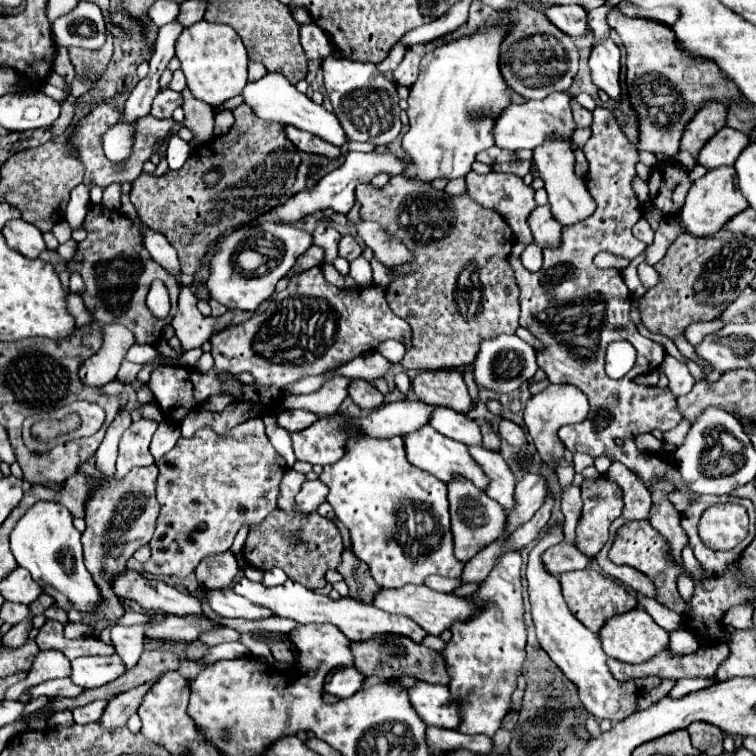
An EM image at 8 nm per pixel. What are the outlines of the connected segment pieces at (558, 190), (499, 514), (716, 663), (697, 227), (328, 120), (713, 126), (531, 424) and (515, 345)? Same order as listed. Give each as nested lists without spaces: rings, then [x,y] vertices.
[[[547,142],[539,148],[535,148],[533,160],[537,162],[539,174],[545,180],[545,190],[547,190],[547,196],[549,196],[551,214],[561,226],[577,224],[577,222],[589,218],[595,212],[597,204],[591,198],[591,194],[587,192],[587,186],[585,186],[583,178],[575,178],[575,174],[573,174],[576,159],[571,144],[567,144],[567,142]]]
[[[455,480],[455,484],[449,486],[449,514],[451,514],[451,534],[455,544],[455,556],[457,560],[471,560],[483,546],[497,540],[507,526],[505,510],[495,504],[485,492],[479,492],[473,484],[467,484],[467,480]]]
[[[717,644],[705,649],[699,648],[699,652],[693,652],[691,656],[673,658],[669,652],[661,652],[653,658],[649,658],[643,664],[633,664],[627,668],[625,662],[619,662],[615,658],[607,658],[607,666],[611,674],[621,680],[635,680],[643,676],[659,676],[659,678],[689,678],[689,676],[709,676],[713,678],[717,674],[717,668],[729,658],[728,644]]]
[[[727,166],[727,168],[709,170],[703,178],[699,178],[691,186],[687,200],[683,204],[683,210],[681,210],[681,222],[685,224],[687,234],[697,236],[697,238],[711,236],[719,232],[733,216],[737,216],[739,212],[747,208],[745,196],[739,192],[739,186],[733,186],[733,184],[735,184],[735,170]]]
[[[269,72],[261,80],[249,82],[243,90],[243,98],[245,98],[245,104],[255,108],[255,114],[263,120],[273,120],[273,122],[281,122],[287,126],[295,126],[295,128],[311,132],[311,134],[315,134],[335,146],[343,146],[347,142],[347,134],[341,128],[337,116],[333,112],[327,112],[321,104],[315,104],[309,96],[301,94],[291,82],[285,80],[285,76]]]
[[[705,102],[699,112],[695,114],[695,118],[687,124],[683,136],[681,136],[681,144],[679,150],[687,150],[693,156],[699,154],[699,150],[703,148],[703,144],[725,126],[725,118],[727,118],[727,108],[723,108],[723,104],[719,102]]]
[[[549,384],[545,390],[541,390],[539,394],[531,396],[531,400],[527,402],[525,410],[523,410],[523,416],[525,416],[525,426],[543,458],[545,464],[549,464],[551,468],[555,466],[555,460],[563,458],[563,444],[557,436],[557,430],[561,424],[575,424],[579,420],[585,420],[587,416],[587,408],[589,408],[589,402],[587,402],[587,396],[583,396],[583,392],[579,392],[579,388],[575,386],[555,386],[555,384]]]
[[[499,334],[495,338],[485,338],[473,362],[473,376],[477,380],[477,386],[483,386],[493,392],[503,392],[503,394],[511,394],[519,390],[523,382],[529,382],[535,376],[535,372],[537,372],[535,348],[525,340],[521,340],[517,334],[513,336]]]

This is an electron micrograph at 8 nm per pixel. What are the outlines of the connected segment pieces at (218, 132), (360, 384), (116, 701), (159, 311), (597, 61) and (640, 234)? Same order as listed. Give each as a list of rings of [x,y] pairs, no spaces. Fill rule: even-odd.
[[[231,110],[219,112],[215,116],[215,128],[213,128],[213,136],[225,136],[229,132],[229,128],[233,126],[233,114]]]
[[[353,380],[353,384],[349,386],[349,396],[363,410],[375,410],[383,404],[383,394],[365,380]]]
[[[153,678],[153,680],[149,680],[149,682],[141,684],[141,686],[135,686],[135,688],[127,690],[127,692],[117,694],[115,698],[111,698],[109,704],[107,704],[107,708],[105,708],[105,712],[103,712],[103,716],[101,716],[103,728],[111,730],[111,728],[117,728],[117,726],[127,724],[129,716],[137,712],[137,708],[141,706],[145,694],[149,692],[149,688],[151,688],[157,680],[159,680],[159,678]]]
[[[155,280],[153,284],[151,284],[151,290],[149,290],[149,294],[147,294],[147,306],[149,306],[149,310],[155,314],[155,316],[159,316],[159,318],[165,318],[167,316],[167,312],[169,312],[169,294],[167,294],[167,288],[165,288],[165,284],[161,282],[161,280]]]
[[[605,40],[599,48],[591,50],[589,68],[593,84],[603,90],[611,100],[621,100],[621,86],[619,86],[619,72],[621,72],[621,52],[613,40]]]
[[[641,218],[641,220],[635,224],[635,228],[633,228],[633,236],[639,238],[641,242],[645,242],[647,246],[653,242],[653,230],[651,230],[651,226],[647,224],[645,218]]]

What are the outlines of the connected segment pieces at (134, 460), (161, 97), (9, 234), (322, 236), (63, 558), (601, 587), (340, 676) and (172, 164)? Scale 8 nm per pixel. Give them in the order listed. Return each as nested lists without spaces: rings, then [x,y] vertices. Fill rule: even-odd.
[[[141,418],[133,422],[121,437],[116,461],[115,478],[123,478],[133,466],[151,466],[153,458],[149,452],[151,436],[157,430],[157,422]]]
[[[161,90],[157,94],[157,98],[153,100],[151,114],[155,118],[169,118],[177,106],[181,106],[181,94],[177,94],[173,90]]]
[[[11,220],[1,228],[1,234],[7,240],[7,246],[21,252],[27,258],[37,258],[45,250],[43,234],[39,228],[25,220]]]
[[[317,226],[311,236],[317,246],[325,248],[325,260],[333,264],[333,260],[337,258],[337,244],[341,240],[341,234],[331,226]]]
[[[35,502],[11,530],[11,552],[19,566],[27,568],[33,580],[53,596],[63,610],[77,608],[91,612],[99,602],[99,588],[83,564],[81,532],[73,526],[71,512],[57,502]]]
[[[589,568],[577,570],[577,572],[567,572],[567,574],[559,576],[559,582],[561,582],[563,596],[565,596],[565,602],[569,604],[571,612],[577,616],[577,620],[581,620],[587,628],[591,628],[591,632],[599,632],[609,618],[613,618],[617,614],[625,614],[639,606],[635,596],[631,596],[623,586],[619,586],[611,578],[607,578],[595,570],[589,570]]]
[[[337,668],[331,676],[331,682],[327,684],[327,692],[335,694],[337,698],[347,698],[353,696],[357,690],[361,690],[365,682],[365,676],[355,668]]]
[[[174,135],[167,147],[166,160],[170,170],[179,170],[187,158],[191,155],[192,148],[190,145]]]

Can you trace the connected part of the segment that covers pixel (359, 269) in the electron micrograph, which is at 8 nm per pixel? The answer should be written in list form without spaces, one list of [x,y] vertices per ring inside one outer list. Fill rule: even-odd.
[[[357,258],[351,262],[351,272],[349,276],[355,280],[357,286],[371,286],[373,276],[371,276],[371,264],[365,258]]]

